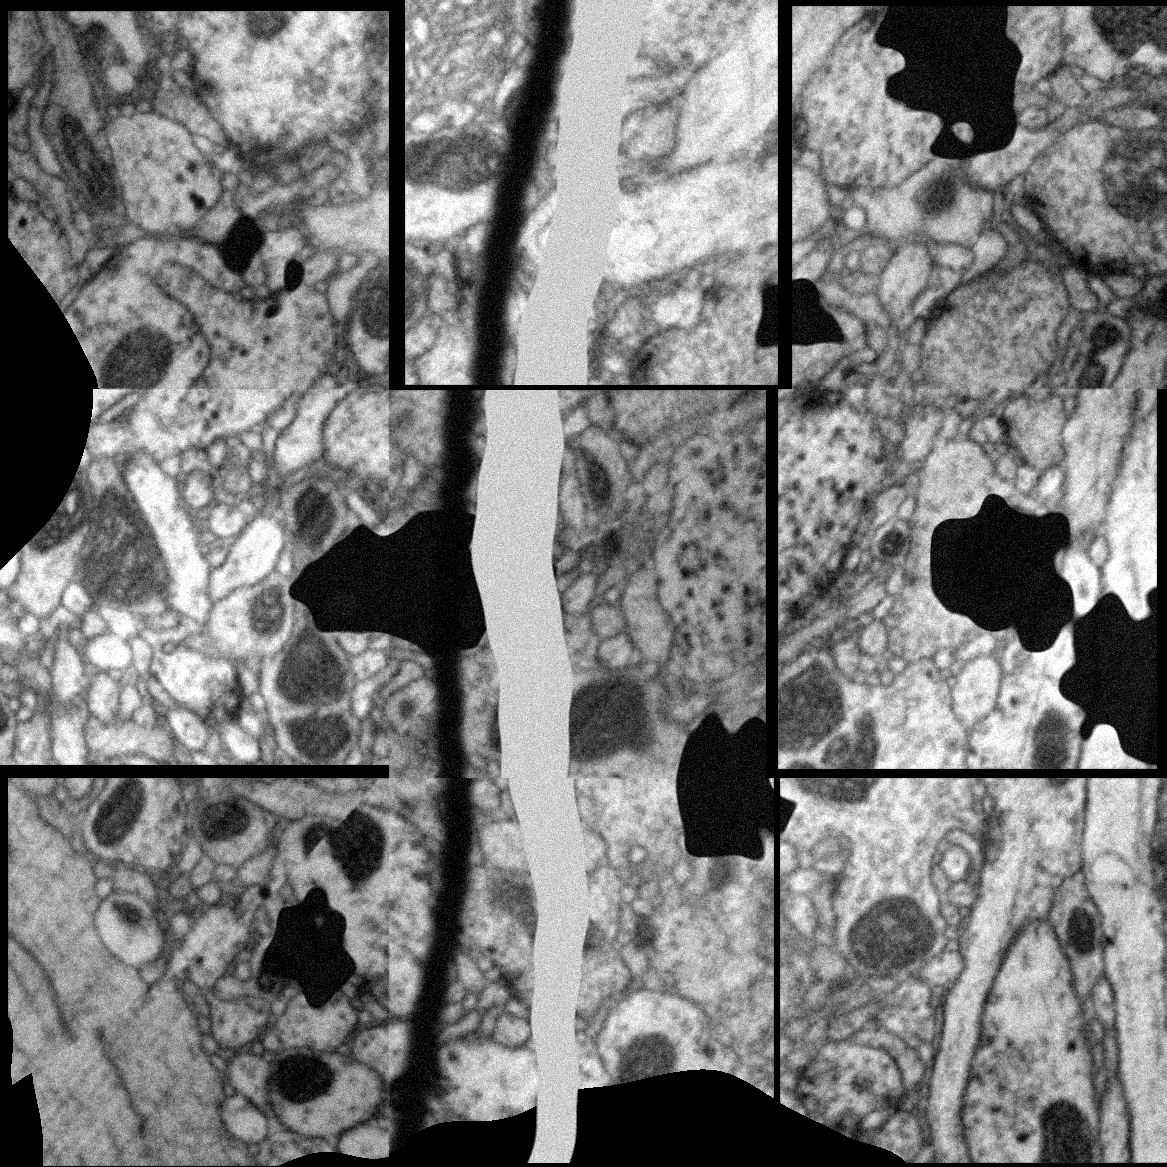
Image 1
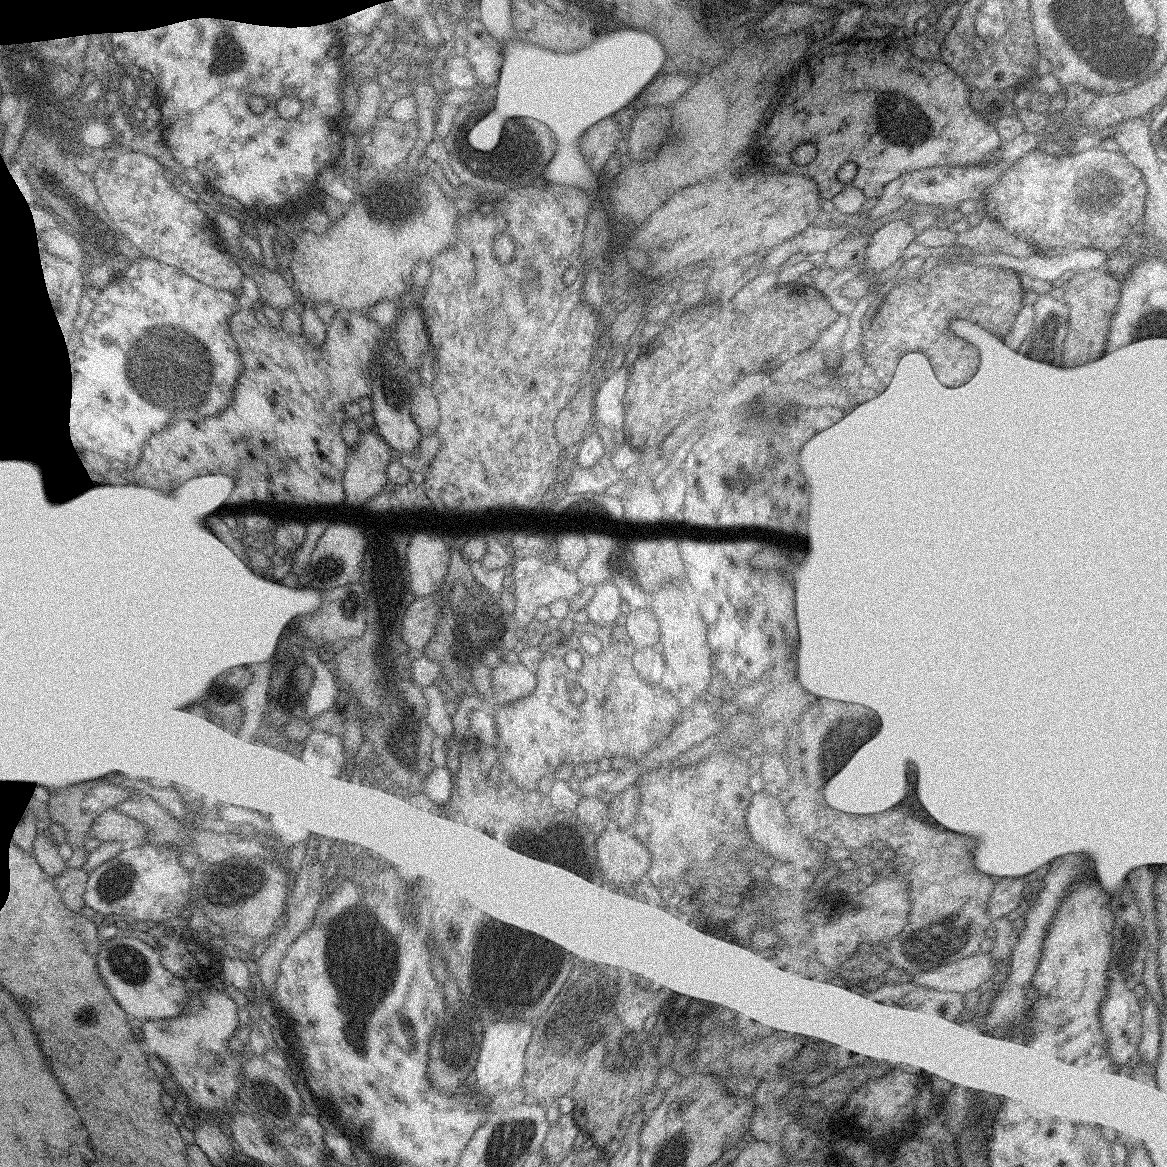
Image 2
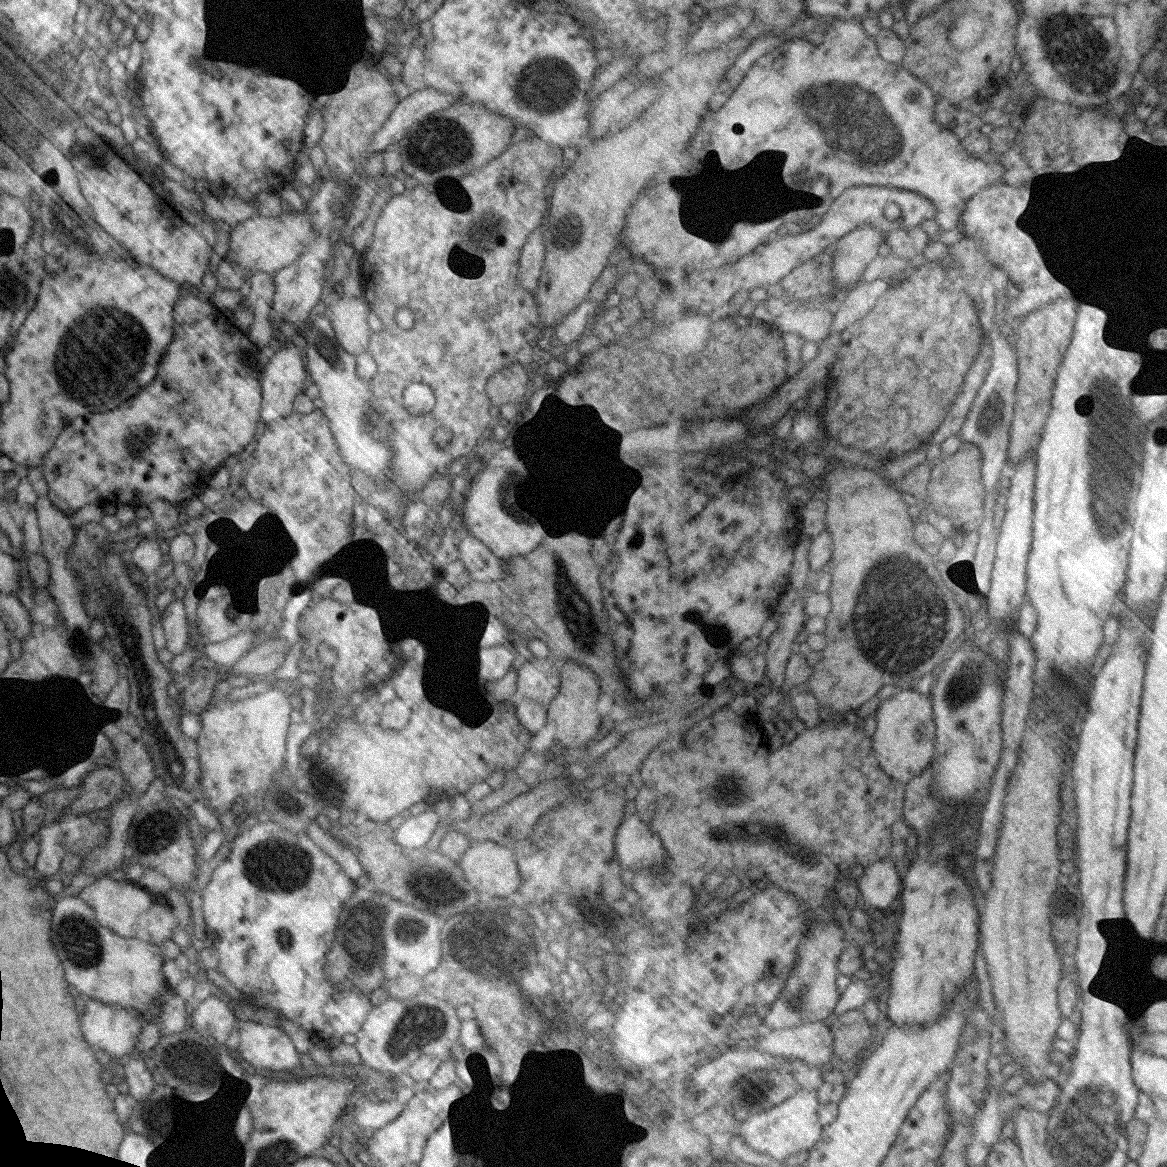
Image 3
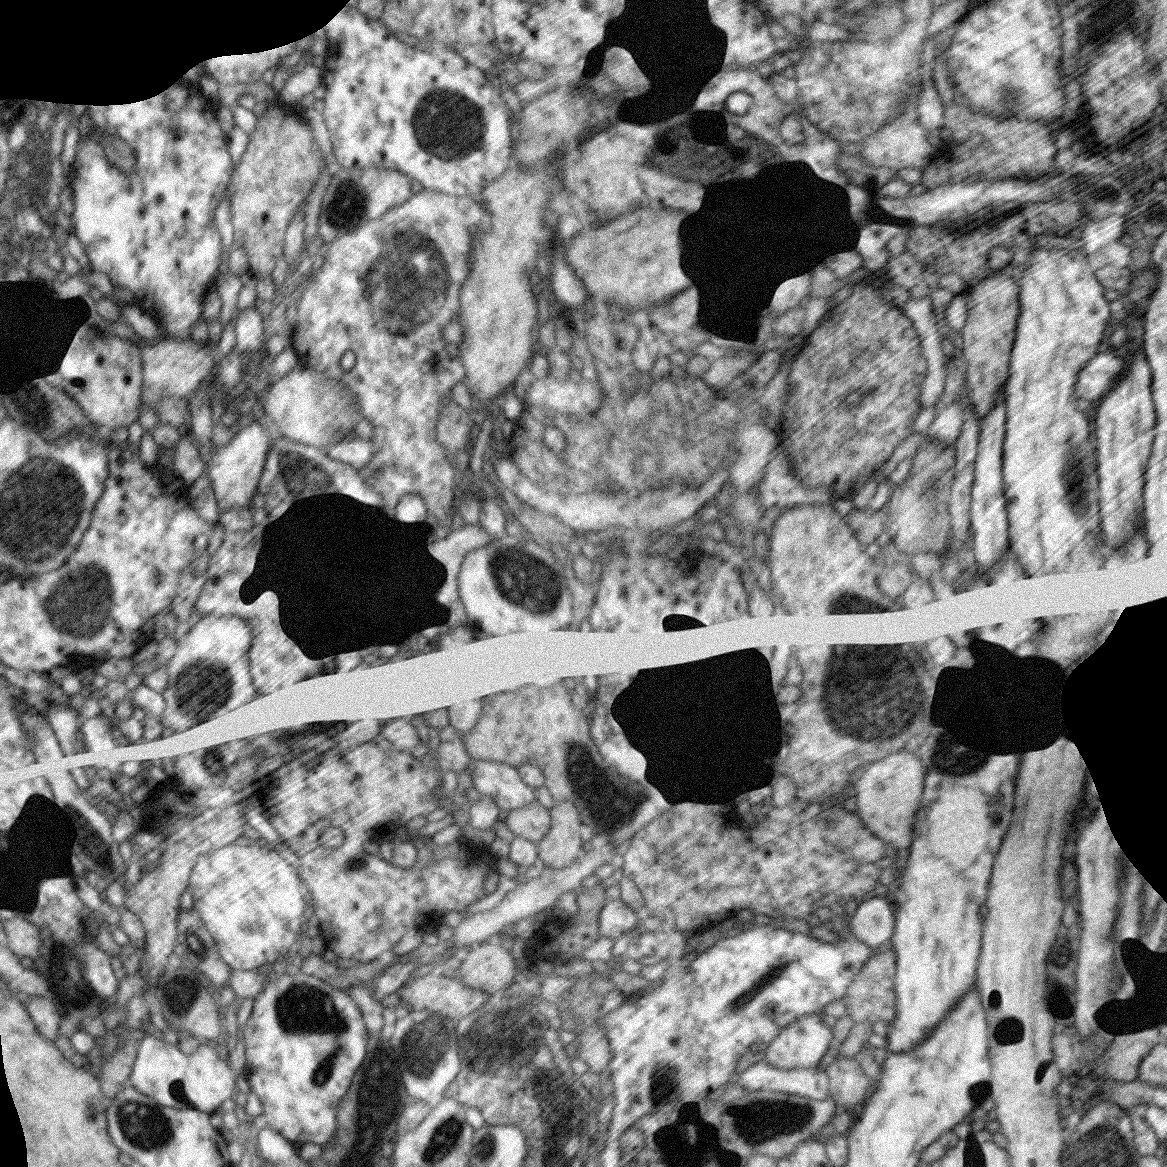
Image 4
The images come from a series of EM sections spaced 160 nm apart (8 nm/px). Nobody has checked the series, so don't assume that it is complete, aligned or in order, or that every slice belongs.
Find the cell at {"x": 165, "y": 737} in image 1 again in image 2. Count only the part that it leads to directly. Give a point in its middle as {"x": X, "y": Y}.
{"x": 111, "y": 826}

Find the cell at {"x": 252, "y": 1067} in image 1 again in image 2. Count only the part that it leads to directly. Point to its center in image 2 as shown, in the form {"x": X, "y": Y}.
{"x": 212, "y": 1141}

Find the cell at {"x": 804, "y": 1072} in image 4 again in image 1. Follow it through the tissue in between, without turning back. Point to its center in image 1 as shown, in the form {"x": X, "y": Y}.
{"x": 945, "y": 968}

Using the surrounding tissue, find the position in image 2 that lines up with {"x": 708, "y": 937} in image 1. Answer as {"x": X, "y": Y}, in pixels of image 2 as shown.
{"x": 757, "y": 942}

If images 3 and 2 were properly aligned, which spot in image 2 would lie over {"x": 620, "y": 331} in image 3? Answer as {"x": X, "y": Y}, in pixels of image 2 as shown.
{"x": 671, "y": 317}

